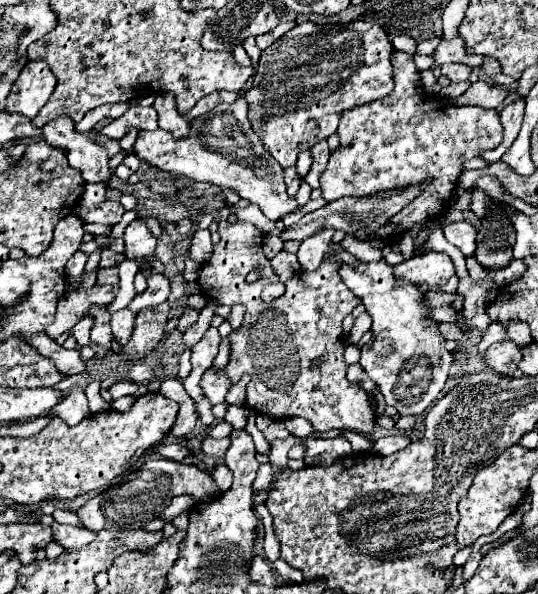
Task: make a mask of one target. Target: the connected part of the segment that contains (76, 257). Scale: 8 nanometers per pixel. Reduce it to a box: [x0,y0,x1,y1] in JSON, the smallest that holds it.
[66,251,88,277]

